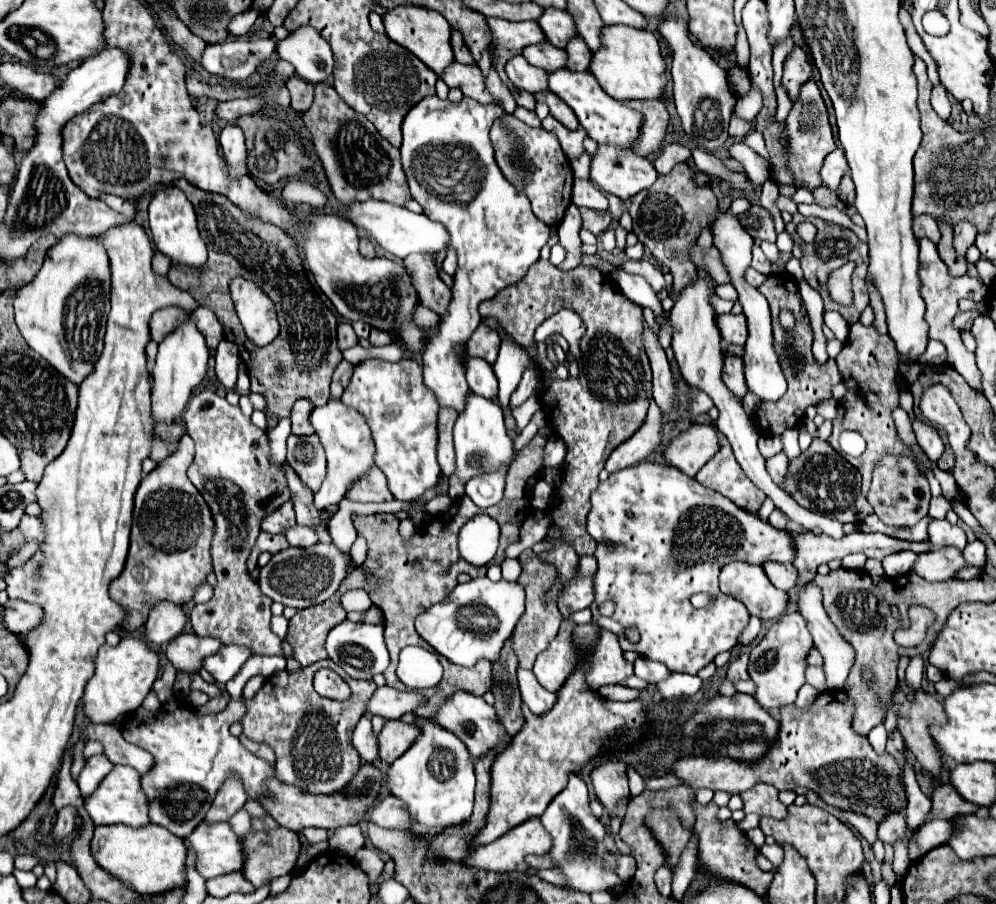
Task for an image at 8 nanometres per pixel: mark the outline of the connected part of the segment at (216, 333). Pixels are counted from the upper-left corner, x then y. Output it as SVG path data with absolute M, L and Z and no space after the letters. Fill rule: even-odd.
M199 306L195 312L195 322L199 326L199 330L205 334L205 340L207 340L207 348L213 352L217 350L219 342L223 340L223 324L219 322L219 318L215 316L215 312L207 306Z

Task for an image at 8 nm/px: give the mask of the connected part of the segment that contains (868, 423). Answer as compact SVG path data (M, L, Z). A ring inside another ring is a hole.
M859 322L851 326L849 338L843 344L843 350L839 352L839 356L835 358L841 374L843 374L843 382L847 384L849 394L839 400L837 406L837 418L833 420L833 434L829 436L829 444L837 450L843 452L837 444L837 438L843 430L855 430L859 432L865 442L867 442L867 450L859 456L847 456L847 460L861 472L863 476L863 496L867 494L869 482L871 482L871 470L873 464L885 454L885 452L895 452L895 454L911 454L909 448L899 440L893 418L891 418L891 410L899 404L899 388L893 382L893 378L897 376L897 366L899 366L899 358L897 358L897 350L895 344L889 336L881 336L873 326L861 326Z

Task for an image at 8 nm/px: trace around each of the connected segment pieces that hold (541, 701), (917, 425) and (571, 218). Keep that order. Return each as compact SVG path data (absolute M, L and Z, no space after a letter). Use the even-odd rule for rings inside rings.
M517 668L517 678L519 678L519 690L521 690L521 698L523 702L529 706L531 712L535 714L543 714L547 712L553 704L555 704L555 694L547 692L535 678L535 674L531 670L525 668Z
M915 420L915 422L913 422L913 432L915 432L915 436L917 436L917 444L925 450L925 454L929 456L929 460L931 460L931 462L937 462L937 460L943 456L943 450L945 450L943 440L941 440L941 436L937 434L937 430L935 430L933 426L925 424L925 422Z
M571 204L557 228L559 232L559 242L565 246L567 250L567 258L565 262L559 266L559 270L571 270L575 266L579 266L581 262L581 238L579 238L579 230L581 230L581 216L579 216L579 208L575 204Z

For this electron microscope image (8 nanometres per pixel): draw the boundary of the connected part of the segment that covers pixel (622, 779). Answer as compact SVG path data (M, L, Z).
M607 762L591 772L591 782L595 788L597 798L601 800L603 808L611 814L617 804L629 798L629 780L627 768L621 762Z

